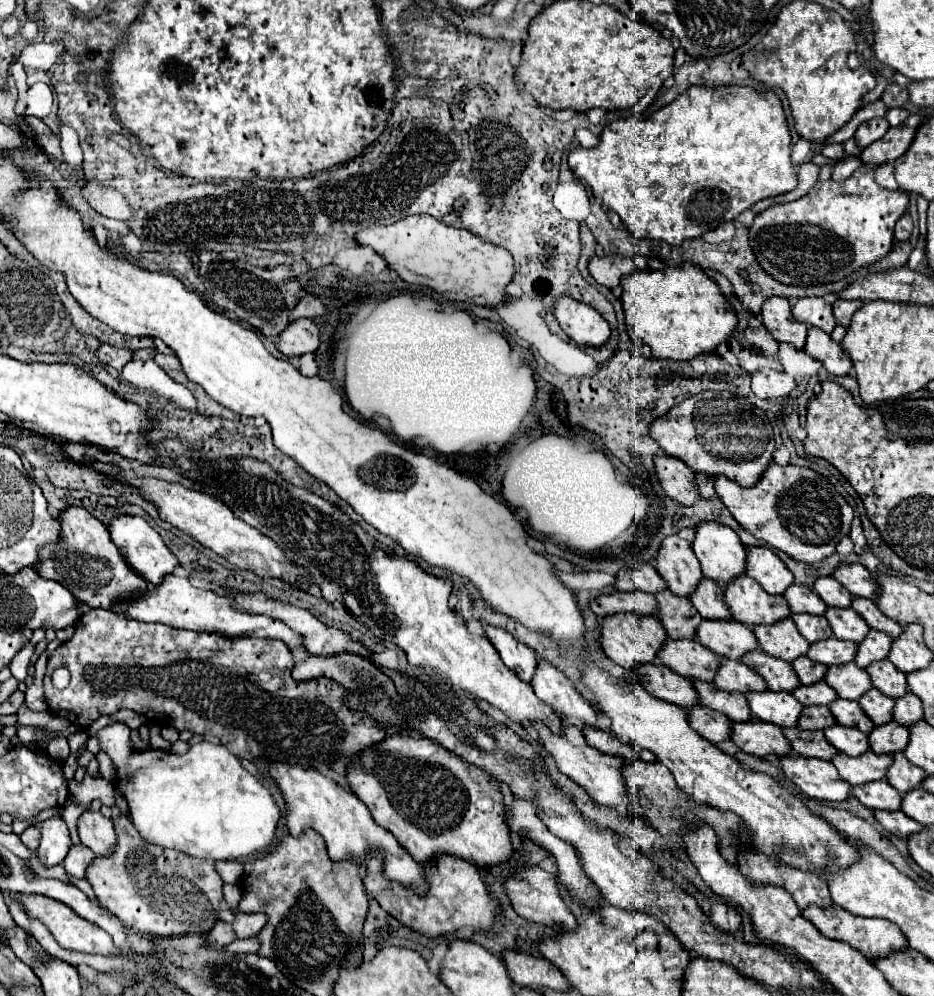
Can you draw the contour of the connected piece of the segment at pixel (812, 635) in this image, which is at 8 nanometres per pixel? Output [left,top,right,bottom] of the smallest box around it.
[792,614,832,644]

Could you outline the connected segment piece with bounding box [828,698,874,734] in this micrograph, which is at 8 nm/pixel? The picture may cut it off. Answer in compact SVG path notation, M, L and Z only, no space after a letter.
M838 698L838 700L834 700L828 708L830 708L832 716L836 718L836 722L842 724L842 726L858 728L858 730L864 732L864 734L868 734L868 732L874 728L872 720L868 720L868 716L866 716L864 710L858 706L858 702Z

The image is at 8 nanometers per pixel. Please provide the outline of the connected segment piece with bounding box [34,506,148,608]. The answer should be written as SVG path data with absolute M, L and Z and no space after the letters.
M76 506L58 512L56 518L60 522L58 542L44 544L38 550L38 564L34 566L42 578L60 582L78 602L84 602L90 608L110 608L112 602L146 592L148 582L120 556L118 548L110 542L108 528L98 518Z

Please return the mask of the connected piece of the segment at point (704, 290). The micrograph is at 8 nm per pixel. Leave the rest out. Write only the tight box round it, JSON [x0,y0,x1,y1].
[622,262,738,360]

